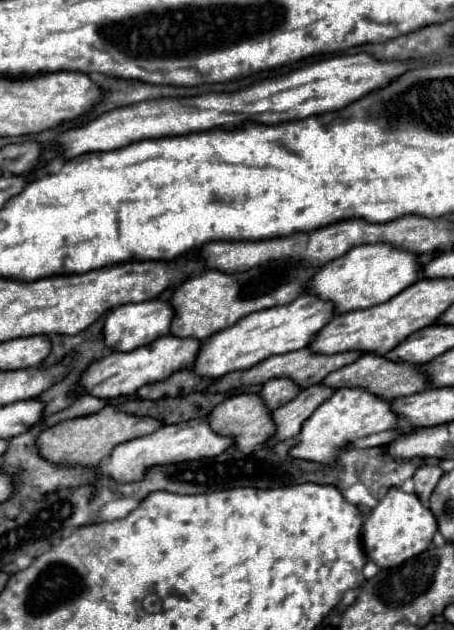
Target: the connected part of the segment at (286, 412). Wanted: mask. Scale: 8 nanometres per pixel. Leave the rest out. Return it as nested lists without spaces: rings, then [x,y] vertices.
[[[315,384],[305,388],[295,400],[291,400],[289,404],[277,408],[273,412],[275,424],[277,424],[277,434],[275,438],[269,442],[269,446],[281,442],[281,440],[289,440],[295,438],[299,434],[299,430],[303,428],[303,422],[327,400],[331,398],[331,394],[335,392],[335,388],[325,386],[325,384]]]

